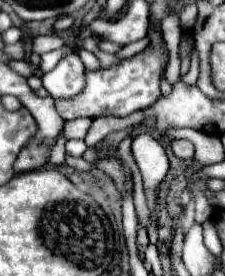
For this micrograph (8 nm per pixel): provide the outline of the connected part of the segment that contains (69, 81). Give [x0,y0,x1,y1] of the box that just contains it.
[42,54,86,100]

